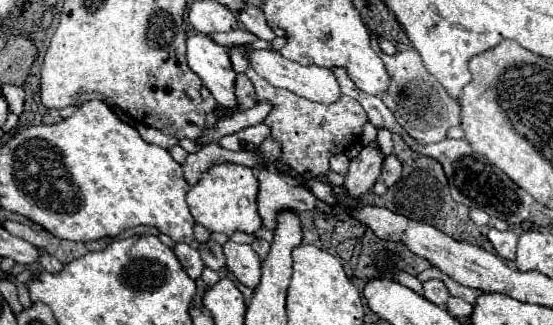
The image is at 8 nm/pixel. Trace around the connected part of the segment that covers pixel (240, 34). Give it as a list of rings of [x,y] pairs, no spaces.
[[[230,30],[230,32],[214,32],[210,34],[210,38],[226,48],[232,46],[242,46],[242,44],[250,44],[256,40],[256,36],[252,32],[244,32],[244,30]]]

